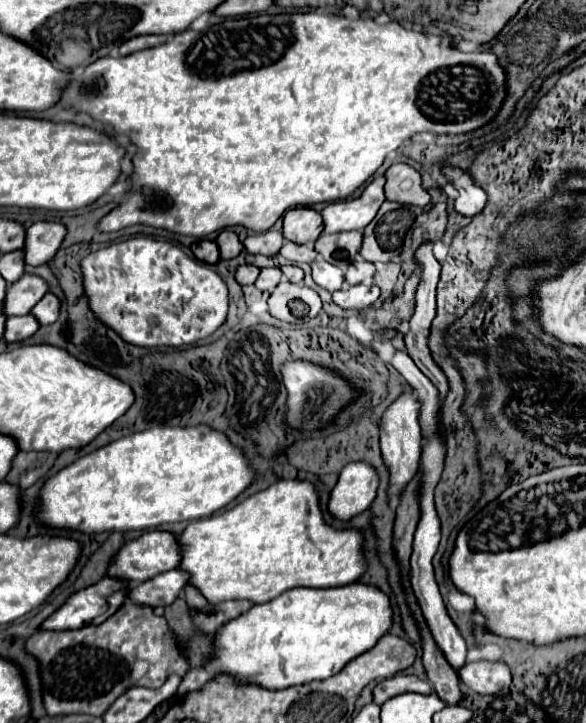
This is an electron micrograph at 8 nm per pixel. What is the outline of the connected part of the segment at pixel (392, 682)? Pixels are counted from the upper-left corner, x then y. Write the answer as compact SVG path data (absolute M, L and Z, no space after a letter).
M394 675L394 677L390 677L390 679L380 681L380 683L374 687L372 697L374 697L374 703L376 703L376 705L382 705L382 703L386 703L386 701L392 699L392 697L402 695L402 693L410 693L410 691L428 695L428 693L430 693L430 687L428 687L424 681L420 681L418 677L414 677L414 675Z

